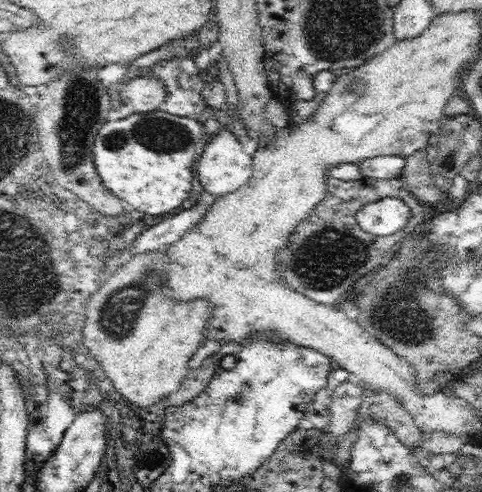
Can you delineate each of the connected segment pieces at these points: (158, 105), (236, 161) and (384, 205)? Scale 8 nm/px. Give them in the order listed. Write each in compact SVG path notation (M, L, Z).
M144 75L122 84L119 90L119 100L132 105L136 112L146 113L162 109L166 96L165 84L156 77Z
M219 128L211 136L210 142L205 144L200 156L197 174L204 191L208 191L215 198L226 193L238 190L242 185L246 185L252 178L252 157L242 149L242 144L238 142L236 136L228 130Z
M385 199L365 205L355 217L362 230L371 235L388 237L408 224L411 209L405 201Z

